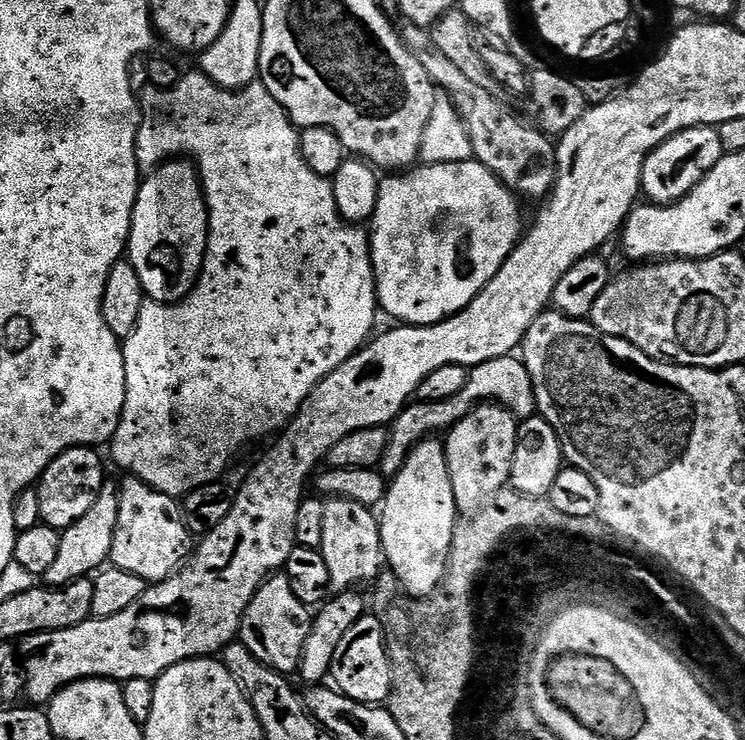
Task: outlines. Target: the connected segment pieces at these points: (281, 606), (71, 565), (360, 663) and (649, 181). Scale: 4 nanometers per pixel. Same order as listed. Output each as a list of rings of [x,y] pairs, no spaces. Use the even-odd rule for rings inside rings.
[[[273,574],[264,581],[254,594],[250,606],[244,611],[238,640],[246,645],[254,658],[258,658],[266,666],[276,672],[292,674],[299,669],[309,627],[309,609],[296,597],[294,590],[290,590],[287,575]]]
[[[105,483],[104,488],[94,498],[94,506],[78,518],[69,528],[60,534],[58,555],[50,570],[42,578],[49,588],[61,588],[75,580],[91,577],[97,570],[103,569],[109,563],[114,546],[114,530],[118,526],[118,488],[115,483]]]
[[[365,614],[350,626],[346,638],[342,638],[334,653],[330,676],[333,681],[336,679],[335,687],[354,702],[380,706],[392,693],[392,657],[386,642],[386,624],[372,615]]]
[[[715,127],[691,128],[674,134],[646,158],[640,183],[643,195],[654,204],[677,204],[714,170],[725,154],[722,138]]]

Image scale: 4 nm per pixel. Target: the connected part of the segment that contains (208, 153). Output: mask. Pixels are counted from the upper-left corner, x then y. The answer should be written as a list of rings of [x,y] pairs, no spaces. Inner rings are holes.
[[[193,70],[192,73],[181,75],[180,80],[172,88],[154,88],[147,87],[138,100],[140,111],[140,133],[138,134],[138,142],[136,143],[136,161],[140,167],[141,173],[147,174],[156,171],[161,164],[173,158],[187,158],[191,163],[195,164],[196,171],[200,178],[200,186],[204,189],[204,201],[208,204],[208,249],[204,255],[204,265],[200,271],[200,277],[196,280],[196,285],[192,287],[192,292],[183,300],[176,301],[175,304],[163,304],[157,300],[145,299],[142,306],[142,314],[138,314],[138,326],[134,326],[134,330],[129,336],[123,337],[122,347],[124,349],[124,365],[126,366],[126,406],[122,410],[122,418],[118,422],[118,430],[113,434],[110,441],[110,449],[112,448],[112,460],[120,468],[125,468],[125,473],[136,476],[142,482],[146,482],[154,490],[158,490],[167,496],[175,496],[183,498],[188,496],[194,490],[198,490],[207,484],[217,483],[221,479],[220,476],[228,468],[228,463],[232,460],[232,455],[239,450],[243,444],[248,444],[251,440],[256,440],[259,436],[268,436],[279,433],[281,430],[288,427],[289,422],[296,417],[298,410],[302,406],[302,402],[306,402],[308,395],[318,386],[318,382],[326,379],[334,370],[338,370],[338,366],[342,366],[342,362],[346,362],[355,352],[359,352],[365,344],[368,343],[373,335],[372,327],[376,324],[376,312],[378,313],[378,301],[376,298],[376,275],[374,274],[374,266],[372,265],[372,246],[370,236],[363,227],[355,224],[349,224],[347,220],[343,220],[340,216],[338,206],[334,202],[334,190],[332,189],[332,181],[329,177],[319,176],[314,174],[314,170],[310,170],[310,166],[306,166],[306,162],[300,153],[300,132],[297,125],[292,123],[287,112],[280,103],[269,94],[266,86],[259,82],[253,82],[241,88],[239,91],[228,91],[225,88],[220,88],[208,76],[199,70]]]

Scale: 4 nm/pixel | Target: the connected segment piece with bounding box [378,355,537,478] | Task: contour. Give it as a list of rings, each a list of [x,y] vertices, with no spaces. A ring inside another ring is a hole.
[[[510,355],[482,362],[477,368],[469,371],[466,386],[462,386],[462,390],[458,390],[454,398],[446,398],[433,404],[409,403],[390,425],[388,445],[384,457],[380,459],[378,471],[385,478],[397,476],[413,448],[417,448],[423,440],[440,434],[436,432],[447,433],[458,421],[466,418],[466,414],[470,414],[473,408],[478,408],[485,402],[495,402],[508,409],[517,421],[529,420],[531,416],[537,415],[534,382],[530,382],[530,370],[526,370],[523,359]]]

